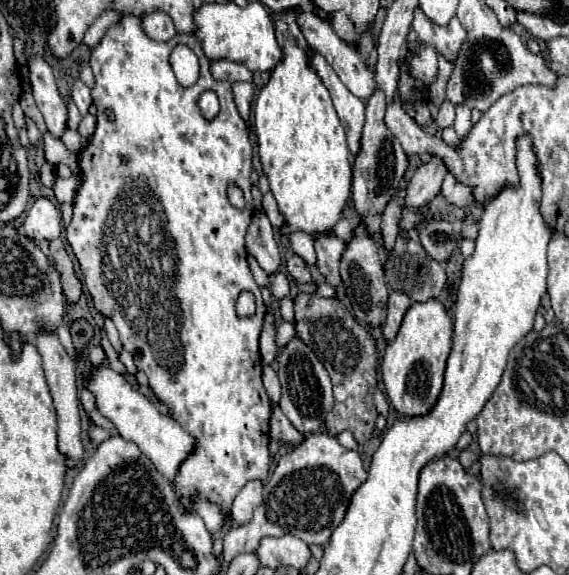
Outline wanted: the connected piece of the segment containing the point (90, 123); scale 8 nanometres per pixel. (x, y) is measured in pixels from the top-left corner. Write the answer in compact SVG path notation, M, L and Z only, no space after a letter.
M88 114L88 116L82 118L82 122L80 122L80 126L78 126L78 132L80 132L84 138L88 138L88 136L92 136L94 128L96 128L96 118L94 118L92 114Z

